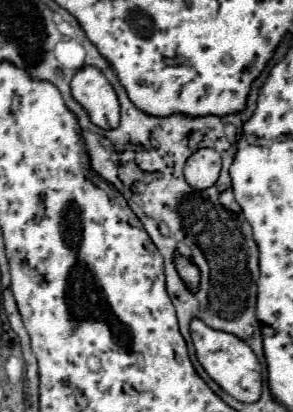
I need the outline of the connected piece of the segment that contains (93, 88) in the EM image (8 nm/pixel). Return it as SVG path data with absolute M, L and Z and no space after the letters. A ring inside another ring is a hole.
M82 66L72 78L72 96L90 112L90 120L100 128L116 128L120 104L114 88L94 66Z

